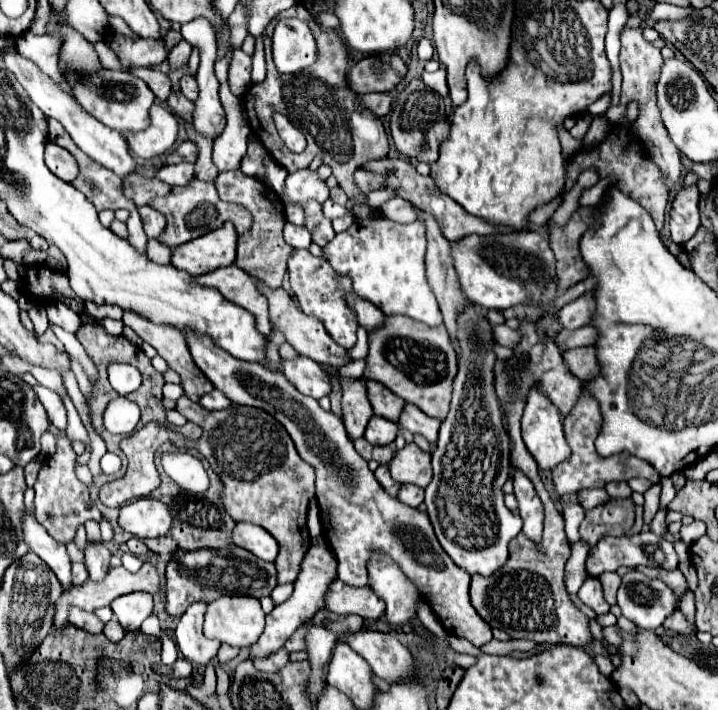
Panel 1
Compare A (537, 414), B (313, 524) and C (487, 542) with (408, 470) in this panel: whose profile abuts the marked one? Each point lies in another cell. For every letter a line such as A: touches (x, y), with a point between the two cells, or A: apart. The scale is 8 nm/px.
A: apart
B: apart
C: touches (432, 470)

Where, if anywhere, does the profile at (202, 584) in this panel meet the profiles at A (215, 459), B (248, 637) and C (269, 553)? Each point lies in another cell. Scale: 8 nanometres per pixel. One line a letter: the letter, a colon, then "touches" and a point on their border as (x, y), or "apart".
A: touches (276, 572)
B: touches (233, 595)
C: touches (252, 553)

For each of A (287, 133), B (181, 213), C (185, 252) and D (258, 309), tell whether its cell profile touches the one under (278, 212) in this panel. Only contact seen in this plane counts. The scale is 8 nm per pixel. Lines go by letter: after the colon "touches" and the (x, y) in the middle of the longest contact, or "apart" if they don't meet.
A: apart
B: touches (236, 203)
C: touches (236, 248)
D: touches (246, 271)

